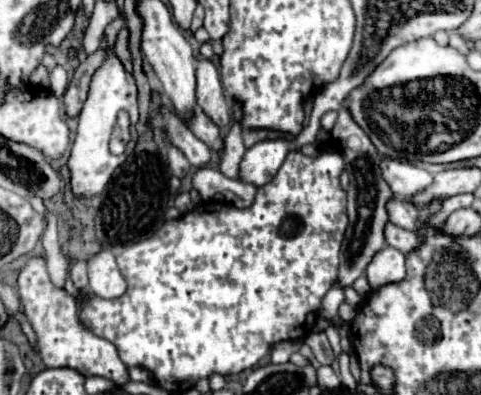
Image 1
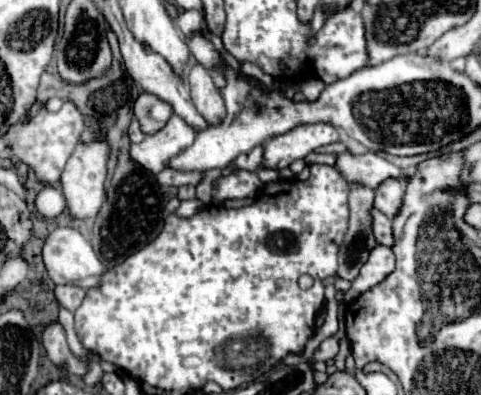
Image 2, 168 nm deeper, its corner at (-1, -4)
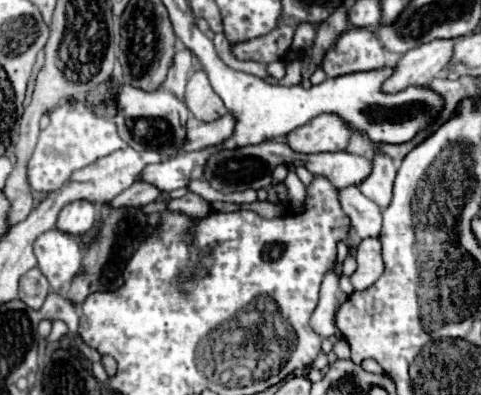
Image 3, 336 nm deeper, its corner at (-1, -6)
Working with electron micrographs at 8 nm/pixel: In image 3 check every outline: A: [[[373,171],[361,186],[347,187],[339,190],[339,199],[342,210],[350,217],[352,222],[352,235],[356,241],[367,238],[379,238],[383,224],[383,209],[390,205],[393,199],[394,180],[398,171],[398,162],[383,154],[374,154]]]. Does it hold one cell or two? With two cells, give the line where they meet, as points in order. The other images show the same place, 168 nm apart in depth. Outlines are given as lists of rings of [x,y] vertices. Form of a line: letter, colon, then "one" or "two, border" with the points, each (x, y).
A: two, border (359, 186), (359, 189), (382, 210)

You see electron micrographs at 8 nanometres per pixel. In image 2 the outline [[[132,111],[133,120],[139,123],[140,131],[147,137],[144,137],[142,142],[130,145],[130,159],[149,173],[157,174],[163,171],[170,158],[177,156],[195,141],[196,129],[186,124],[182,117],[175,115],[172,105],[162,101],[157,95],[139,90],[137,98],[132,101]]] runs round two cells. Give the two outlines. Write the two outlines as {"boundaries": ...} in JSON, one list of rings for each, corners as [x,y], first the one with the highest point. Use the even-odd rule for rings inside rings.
{"boundaries":[[[[139,90],[137,98],[132,101],[132,111],[133,120],[139,123],[140,131],[147,136],[158,133],[174,116],[172,105],[143,90]]],[[[174,114],[158,133],[130,145],[130,159],[149,173],[160,173],[170,158],[194,143],[196,135],[194,127],[190,127],[182,117]]]]}

